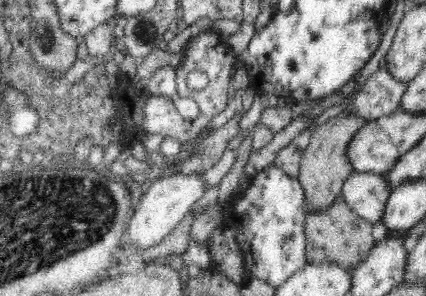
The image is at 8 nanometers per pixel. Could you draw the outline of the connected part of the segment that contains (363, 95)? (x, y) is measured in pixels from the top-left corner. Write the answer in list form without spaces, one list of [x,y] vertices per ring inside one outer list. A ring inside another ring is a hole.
[[[387,68],[379,69],[367,79],[347,110],[343,112],[357,115],[366,122],[390,115],[399,110],[406,86],[407,84],[393,79]]]

